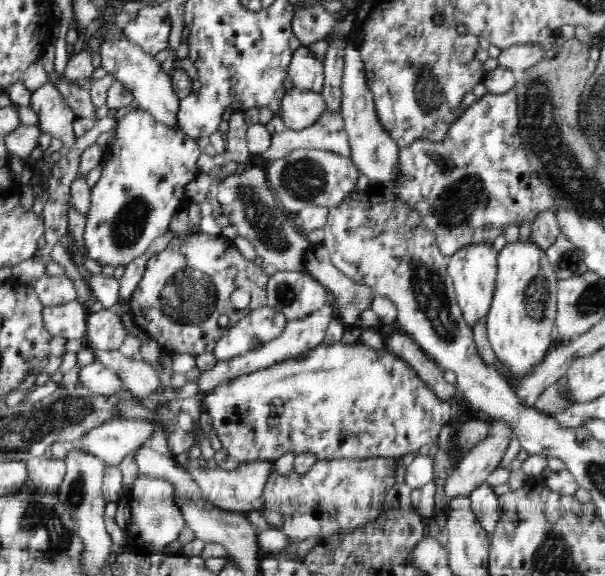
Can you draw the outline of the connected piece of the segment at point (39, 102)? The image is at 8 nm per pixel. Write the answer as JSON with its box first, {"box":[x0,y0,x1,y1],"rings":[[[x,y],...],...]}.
{"box":[31,80,77,150],"rings":[[[52,80],[31,94],[32,110],[39,116],[39,127],[63,142],[64,150],[71,149],[77,136],[73,131],[75,112],[66,104],[64,97]]]}

